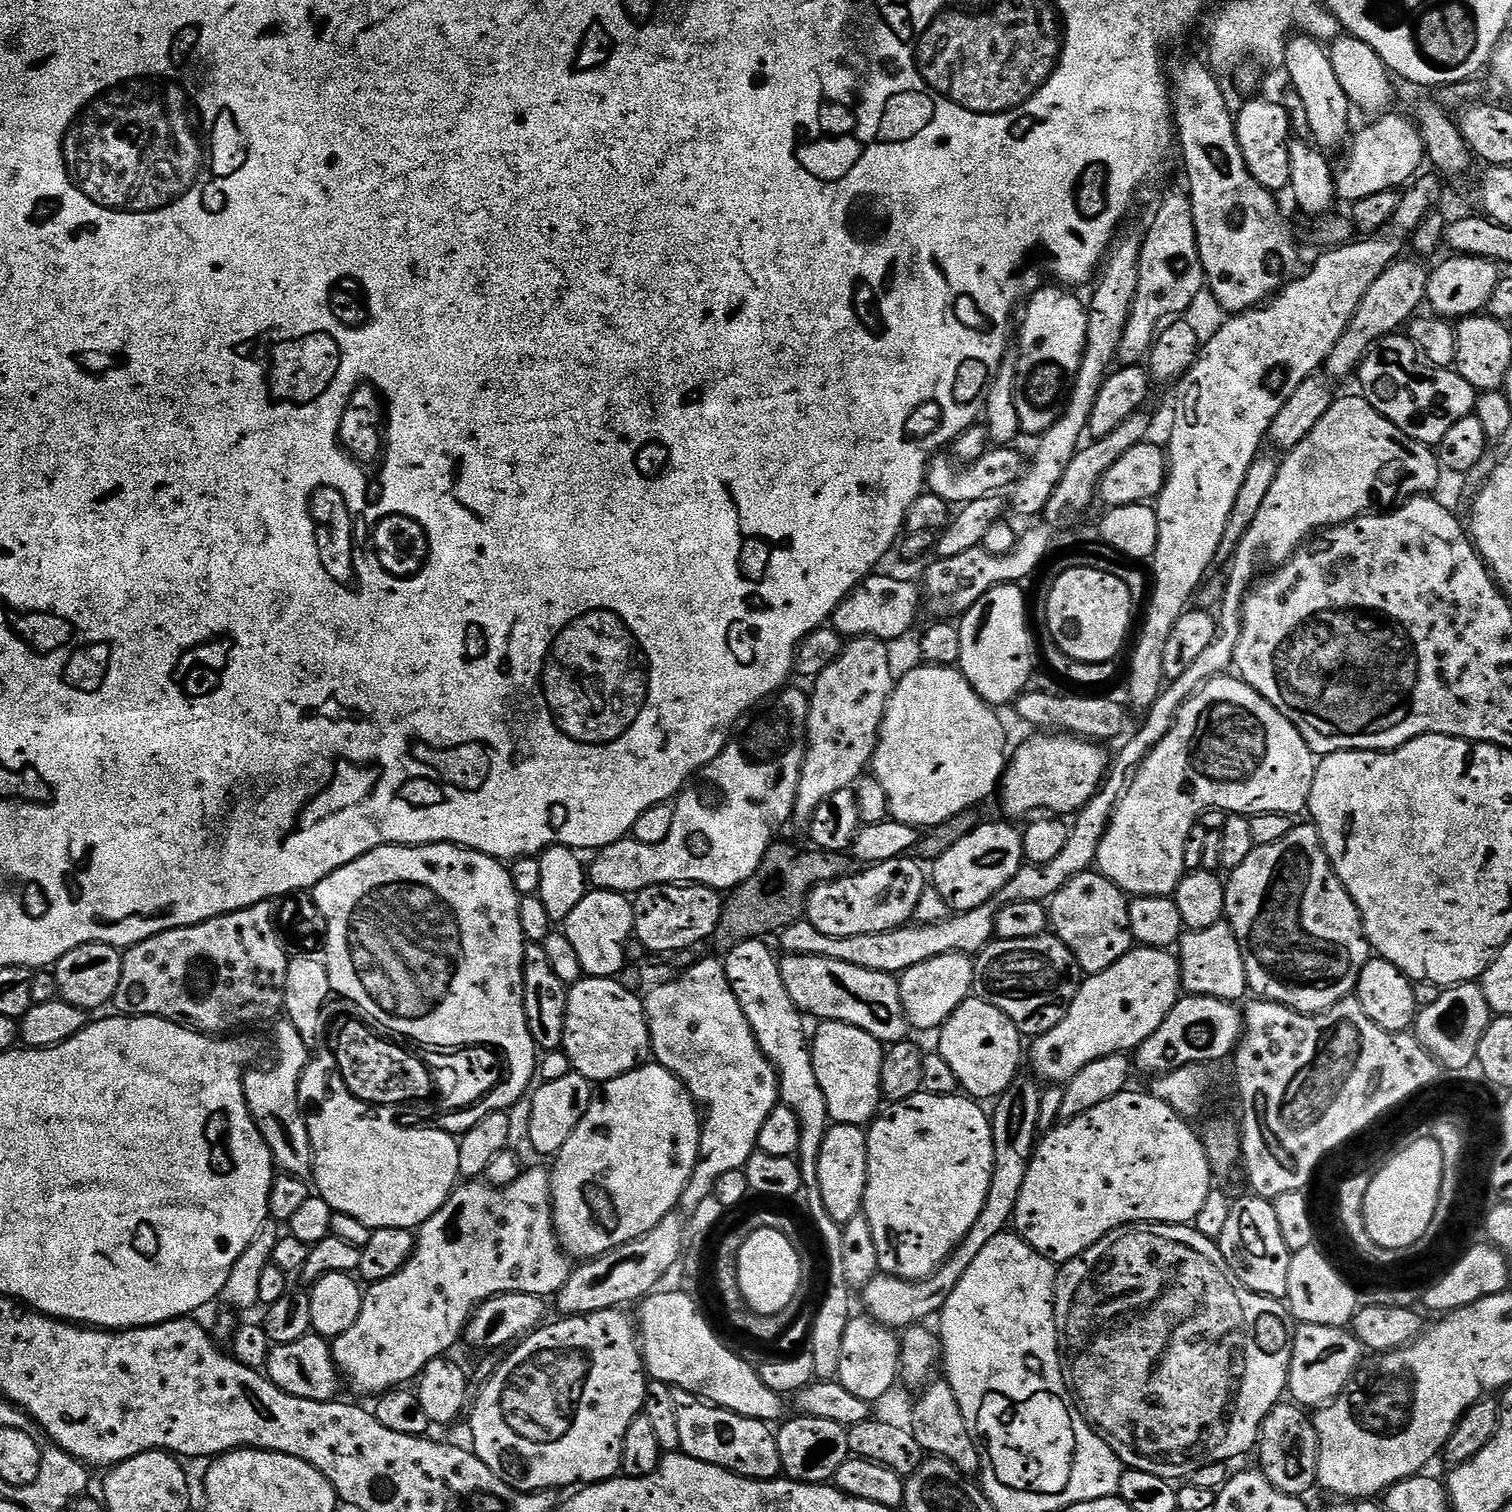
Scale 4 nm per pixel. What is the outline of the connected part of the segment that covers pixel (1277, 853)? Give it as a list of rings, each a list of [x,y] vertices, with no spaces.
[[[1311,822],[1297,823],[1290,830],[1290,834],[1286,834],[1286,838],[1282,838],[1282,842],[1274,842],[1270,846],[1257,846],[1250,854],[1250,858],[1246,858],[1246,862],[1242,862],[1242,866],[1231,869],[1229,876],[1232,877],[1227,877],[1224,885],[1224,915],[1226,922],[1234,930],[1234,934],[1238,938],[1242,958],[1246,962],[1248,986],[1253,997],[1272,1000],[1276,1004],[1292,1008],[1295,1012],[1313,1016],[1319,1012],[1330,1010],[1330,1006],[1349,999],[1355,993],[1356,983],[1362,974],[1362,966],[1366,966],[1366,962],[1370,959],[1370,945],[1364,937],[1364,923],[1360,920],[1358,906],[1342,886],[1336,871],[1332,869],[1332,863],[1328,861],[1324,843],[1315,824]]]

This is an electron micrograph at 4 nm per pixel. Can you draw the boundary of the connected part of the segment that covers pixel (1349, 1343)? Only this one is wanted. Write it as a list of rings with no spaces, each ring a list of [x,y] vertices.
[[[1297,1323],[1292,1333],[1292,1357],[1288,1371],[1287,1391],[1290,1396],[1292,1392],[1291,1399],[1308,1410],[1332,1403],[1349,1387],[1347,1384],[1363,1356],[1366,1356],[1365,1348],[1352,1337],[1347,1327]]]

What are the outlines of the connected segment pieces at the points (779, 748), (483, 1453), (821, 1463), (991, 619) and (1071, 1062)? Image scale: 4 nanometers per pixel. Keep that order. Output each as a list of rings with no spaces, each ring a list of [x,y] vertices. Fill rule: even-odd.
[[[793,686],[785,687],[783,690],[776,693],[774,696],[769,696],[763,704],[756,705],[748,712],[744,713],[734,725],[734,731],[728,737],[728,745],[724,748],[722,754],[718,754],[718,758],[714,758],[714,762],[710,762],[704,767],[703,777],[709,781],[716,778],[719,780],[719,787],[722,790],[722,796],[715,807],[710,805],[705,806],[696,800],[693,795],[691,786],[685,787],[684,791],[674,800],[674,823],[670,834],[666,834],[666,842],[661,844],[643,844],[631,838],[625,838],[614,842],[610,846],[599,849],[595,853],[596,856],[587,865],[586,871],[591,887],[602,892],[618,892],[621,894],[635,894],[646,890],[650,886],[658,886],[659,884],[703,884],[705,888],[714,888],[717,890],[731,890],[737,888],[742,882],[746,882],[757,872],[758,866],[761,865],[762,858],[765,857],[765,852],[769,846],[774,842],[774,839],[780,832],[780,827],[783,826],[787,820],[793,819],[792,811],[796,805],[796,795],[798,794],[798,782],[802,774],[802,766],[806,758],[806,750],[808,749],[808,702],[810,699],[809,693],[804,692],[800,688],[792,688]]]
[[[611,1308],[589,1316],[560,1318],[557,1324],[545,1323],[523,1337],[507,1353],[509,1356],[497,1363],[495,1374],[488,1377],[480,1397],[477,1400],[475,1397],[470,1408],[470,1448],[498,1479],[519,1492],[535,1494],[599,1484],[620,1472],[622,1438],[626,1438],[626,1430],[634,1417],[644,1411],[649,1381],[640,1354],[637,1325],[626,1313]]]
[[[799,1414],[793,1417],[793,1420],[785,1419],[776,1432],[781,1473],[787,1479],[803,1484],[829,1483],[850,1458],[848,1428],[838,1422],[830,1422],[830,1418],[814,1418]]]
[[[1019,583],[1000,584],[992,588],[970,610],[959,617],[958,627],[962,638],[962,654],[960,655],[959,670],[970,682],[970,686],[981,698],[993,706],[1000,704],[1011,705],[1029,687],[1032,671],[1038,660],[1038,644],[1032,641],[1032,632],[1028,629],[1028,600]]]
[[[1133,947],[1121,960],[1114,962],[1114,966],[1088,976],[1081,983],[1078,994],[1068,1007],[1068,1013],[1064,1015],[1062,1022],[1058,1022],[1054,1030],[1031,1041],[1031,1071],[1041,1081],[1046,1080],[1044,1082],[1049,1085],[1063,1086],[1074,1078],[1074,1074],[1078,1074],[1078,1070],[1082,1070],[1082,1066],[1090,1066],[1090,1062],[1098,1062],[1098,1058],[1131,1053],[1139,1048],[1142,1042],[1146,1042],[1146,1038],[1150,1038],[1150,1034],[1154,1034],[1158,1026],[1162,1026],[1162,1022],[1172,1013],[1172,1008],[1181,995],[1179,959],[1167,948]]]

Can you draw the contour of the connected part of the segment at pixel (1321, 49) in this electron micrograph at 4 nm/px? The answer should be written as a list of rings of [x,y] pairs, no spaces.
[[[1293,35],[1288,45],[1284,47],[1282,68],[1283,71],[1288,71],[1287,83],[1295,88],[1306,105],[1306,115],[1310,118],[1312,131],[1311,139],[1316,147],[1321,150],[1336,147],[1339,149],[1349,139],[1348,119],[1351,118],[1352,112],[1354,113],[1354,108],[1348,103],[1346,90],[1342,90],[1342,85],[1338,83],[1338,77],[1334,74],[1334,66],[1328,57],[1328,48],[1321,41],[1309,36]]]

